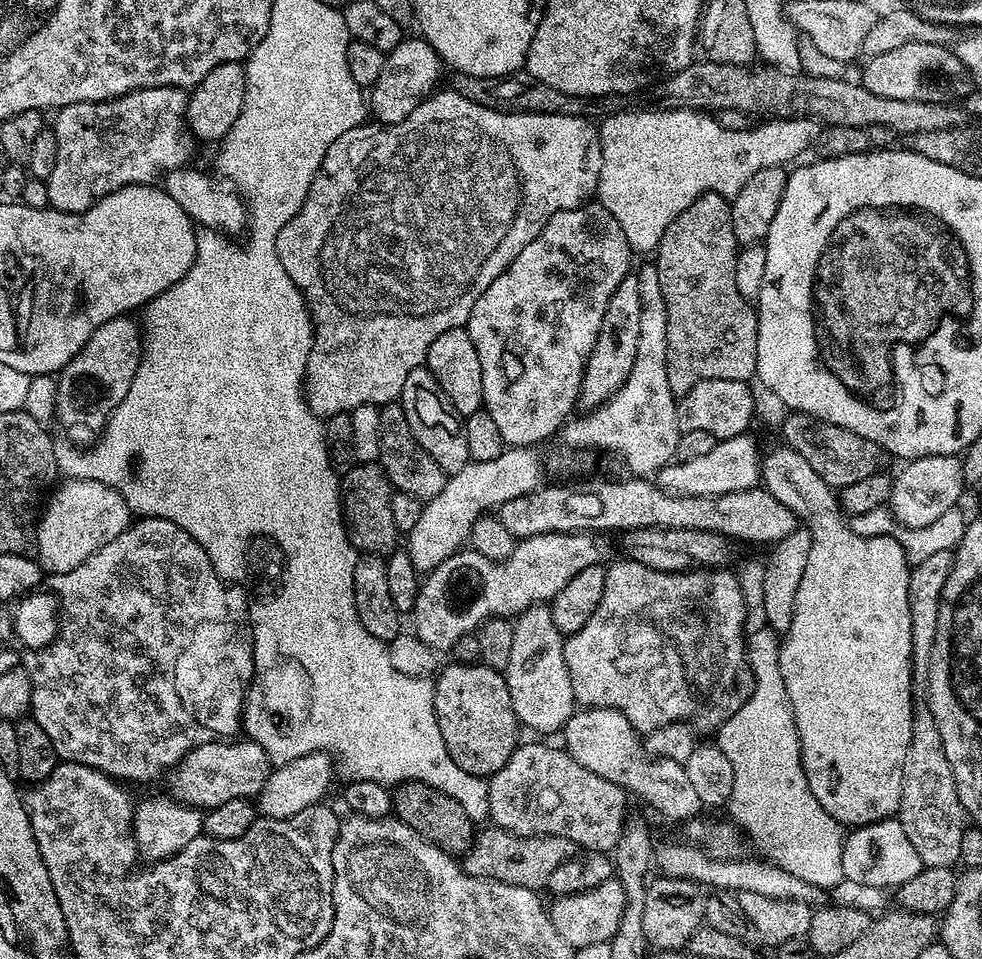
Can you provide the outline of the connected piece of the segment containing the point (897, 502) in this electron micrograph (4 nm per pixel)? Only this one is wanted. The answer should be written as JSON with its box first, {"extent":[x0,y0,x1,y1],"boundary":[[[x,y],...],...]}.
{"extent":[888,454,966,529],"boundary":[[[934,454],[905,463],[902,472],[893,477],[888,509],[905,529],[920,529],[936,522],[942,514],[955,509],[966,490],[960,456]]]}

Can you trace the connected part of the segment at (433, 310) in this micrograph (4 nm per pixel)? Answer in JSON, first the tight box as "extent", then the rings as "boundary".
{"extent":[276,90,602,418],"boundary":[[[437,90],[433,92],[428,99],[422,101],[418,106],[418,110],[414,110],[414,114],[410,114],[397,124],[383,125],[379,122],[365,122],[354,130],[346,130],[346,134],[342,134],[342,138],[338,138],[334,142],[334,146],[330,146],[330,150],[326,150],[326,158],[322,158],[320,172],[314,178],[314,182],[306,194],[306,202],[302,202],[302,210],[298,210],[298,214],[294,214],[294,218],[290,218],[290,222],[286,222],[286,226],[282,226],[282,230],[276,239],[278,258],[281,260],[282,266],[286,268],[286,273],[290,274],[294,286],[298,286],[298,290],[304,296],[305,302],[308,303],[308,313],[312,315],[312,323],[316,329],[316,337],[312,343],[310,358],[306,362],[306,374],[304,375],[304,397],[308,400],[312,413],[321,418],[327,418],[327,416],[336,416],[339,412],[350,414],[355,408],[363,404],[379,406],[399,401],[402,394],[402,386],[406,386],[406,374],[410,374],[410,370],[421,367],[427,361],[428,351],[434,342],[434,338],[438,338],[438,334],[446,334],[446,330],[451,328],[465,327],[470,314],[474,310],[474,302],[478,302],[478,298],[482,298],[482,294],[486,294],[486,286],[490,286],[490,282],[494,282],[494,278],[498,278],[498,274],[505,272],[514,262],[514,258],[518,258],[518,254],[522,254],[522,250],[526,250],[526,246],[530,246],[530,242],[534,242],[534,238],[538,238],[542,226],[546,226],[546,222],[554,214],[558,214],[562,210],[579,208],[585,202],[591,201],[601,174],[602,146],[600,145],[600,134],[597,125],[591,119],[582,116],[567,116],[566,114],[505,111],[499,108],[487,108],[486,105],[479,105],[478,102],[471,101],[470,98],[463,97],[462,94],[453,90],[446,90],[446,92]]]}

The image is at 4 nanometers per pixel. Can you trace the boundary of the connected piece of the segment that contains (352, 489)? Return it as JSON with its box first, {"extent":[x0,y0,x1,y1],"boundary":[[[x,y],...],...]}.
{"extent":[342,462,398,558],"boundary":[[[356,462],[353,463],[349,472],[343,473],[342,511],[344,525],[357,553],[387,558],[397,551],[398,533],[390,511],[390,498],[393,491],[392,483],[388,481],[388,476],[379,463],[361,464]]]}

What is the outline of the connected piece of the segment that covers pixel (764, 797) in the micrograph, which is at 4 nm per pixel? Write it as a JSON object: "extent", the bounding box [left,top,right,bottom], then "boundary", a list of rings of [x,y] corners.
{"extent":[714,626,846,890],"boundary":[[[768,626],[753,629],[749,633],[745,645],[746,661],[750,669],[756,668],[752,673],[752,692],[741,709],[734,710],[734,714],[726,718],[714,736],[716,747],[726,754],[734,770],[734,790],[730,790],[726,812],[741,833],[765,852],[763,855],[769,861],[794,874],[794,878],[802,878],[807,884],[813,884],[818,890],[832,890],[844,879],[842,850],[846,828],[830,818],[830,814],[818,806],[818,798],[810,794],[810,782],[806,782],[800,757],[798,726],[794,722],[794,710],[786,694],[786,682],[782,682],[780,642],[779,633]]]}

